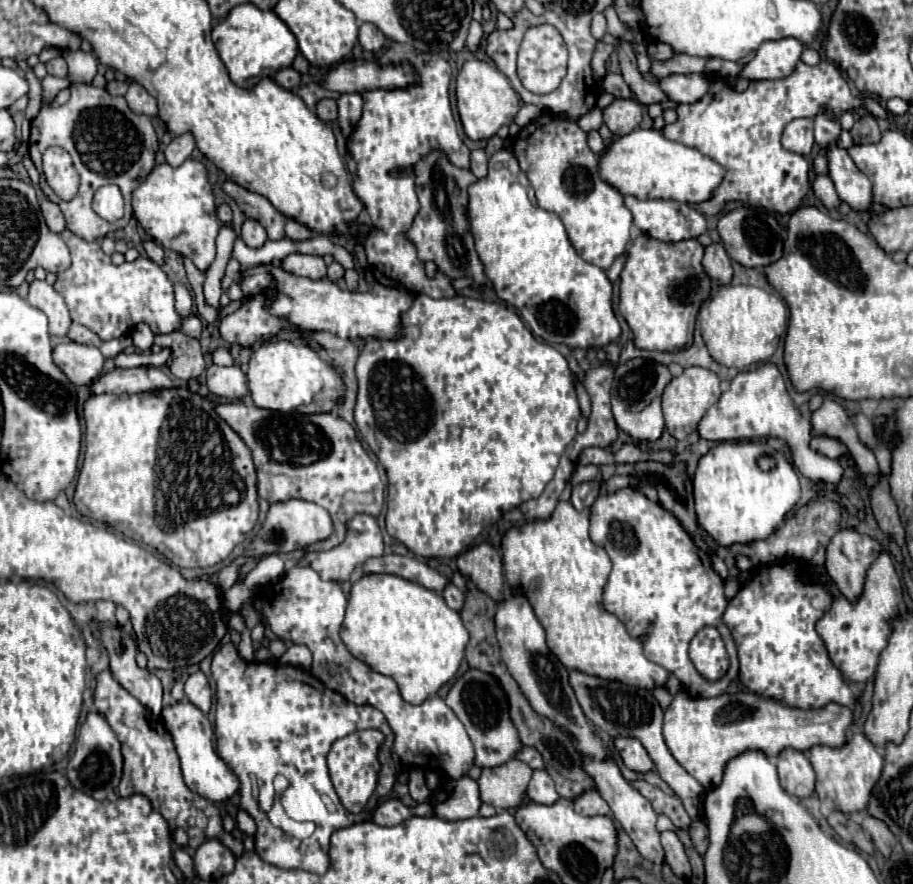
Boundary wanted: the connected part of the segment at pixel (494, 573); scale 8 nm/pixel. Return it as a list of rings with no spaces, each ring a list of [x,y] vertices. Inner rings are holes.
[[[480,543],[462,555],[458,555],[458,569],[464,577],[490,595],[492,599],[502,599],[504,595],[504,563],[500,551],[492,543]]]

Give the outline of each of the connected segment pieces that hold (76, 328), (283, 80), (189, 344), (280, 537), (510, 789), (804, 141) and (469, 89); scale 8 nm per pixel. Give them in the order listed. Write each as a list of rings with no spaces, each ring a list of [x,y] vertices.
[[[72,323],[70,325],[70,331],[68,331],[68,339],[76,341],[76,343],[84,343],[84,345],[94,345],[94,347],[100,347],[102,341],[98,339],[98,335],[94,335],[90,329],[78,325],[78,323]]]
[[[286,67],[286,69],[280,69],[276,75],[274,75],[274,81],[286,89],[292,89],[294,85],[300,83],[300,73],[292,67]]]
[[[156,335],[154,341],[156,341],[156,345],[168,347],[172,351],[170,373],[176,379],[182,379],[182,381],[196,379],[204,371],[204,359],[202,359],[202,351],[200,351],[198,339]]]
[[[292,499],[292,501],[286,501],[286,503],[274,503],[274,505],[270,505],[270,511],[266,513],[266,521],[264,521],[260,533],[248,545],[248,551],[242,557],[238,557],[232,565],[228,565],[226,569],[222,569],[218,573],[218,581],[216,583],[218,583],[220,593],[226,593],[238,581],[238,569],[248,559],[262,557],[262,555],[270,555],[270,553],[290,553],[290,551],[308,547],[312,543],[324,541],[332,533],[334,533],[334,523],[332,523],[330,513],[324,507],[316,505],[316,503]]]
[[[510,759],[498,767],[482,769],[478,779],[480,797],[484,803],[494,805],[496,809],[518,807],[524,803],[530,775],[532,769],[518,759]]]
[[[794,119],[784,127],[782,145],[798,155],[808,157],[814,147],[814,133],[812,133],[814,121],[812,119]]]
[[[470,59],[464,63],[456,77],[456,105],[462,119],[462,127],[468,139],[490,139],[502,125],[510,125],[520,109],[520,97],[512,89],[508,77],[494,65]]]

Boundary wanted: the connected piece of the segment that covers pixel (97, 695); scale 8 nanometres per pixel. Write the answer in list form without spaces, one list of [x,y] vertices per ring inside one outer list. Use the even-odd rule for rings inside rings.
[[[100,671],[96,675],[96,691],[94,691],[94,705],[96,709],[106,717],[110,727],[116,731],[120,743],[122,743],[122,755],[124,755],[124,777],[118,785],[118,795],[128,797],[132,793],[146,795],[152,801],[154,811],[158,811],[174,831],[176,827],[182,827],[190,841],[188,847],[196,849],[200,843],[206,839],[218,839],[230,851],[238,857],[244,853],[242,841],[236,841],[230,833],[224,831],[222,827],[222,817],[218,807],[202,799],[198,793],[192,793],[184,779],[182,779],[182,769],[180,769],[180,757],[174,749],[172,737],[166,731],[166,727],[150,717],[150,711],[136,699],[132,697],[114,677],[110,671]]]

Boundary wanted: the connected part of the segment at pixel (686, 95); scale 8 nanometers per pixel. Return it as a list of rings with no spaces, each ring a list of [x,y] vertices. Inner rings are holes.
[[[704,73],[668,75],[660,87],[676,103],[696,103],[708,93],[708,77]]]

